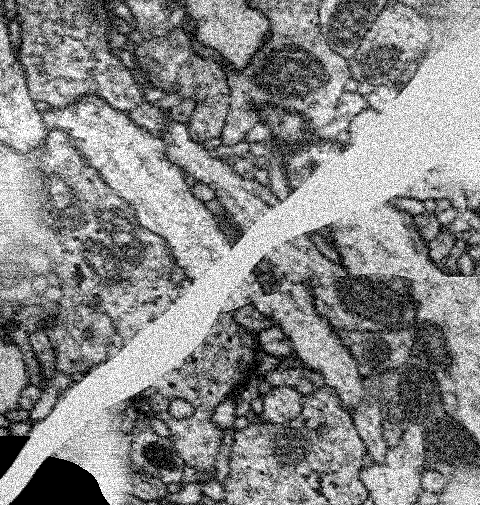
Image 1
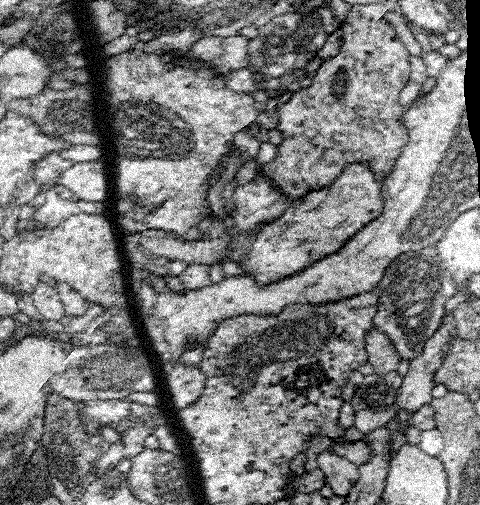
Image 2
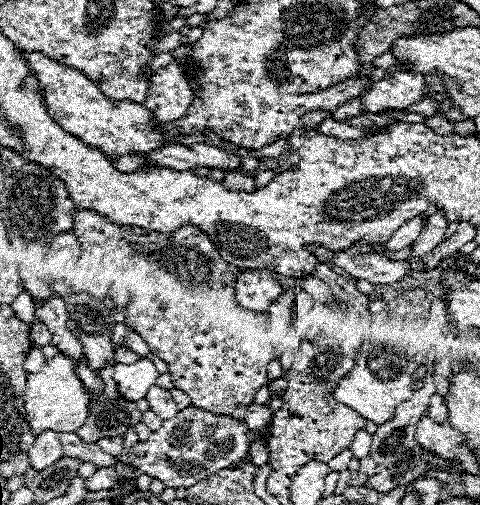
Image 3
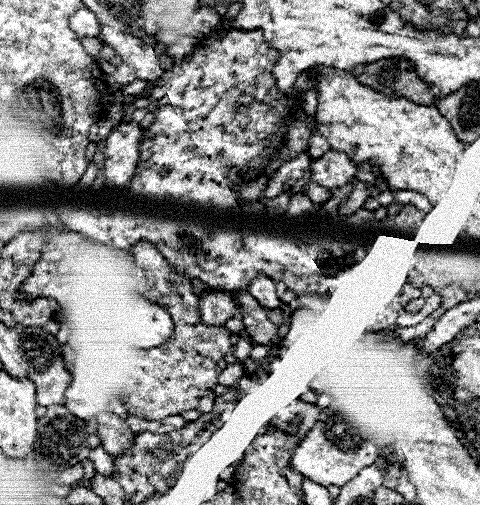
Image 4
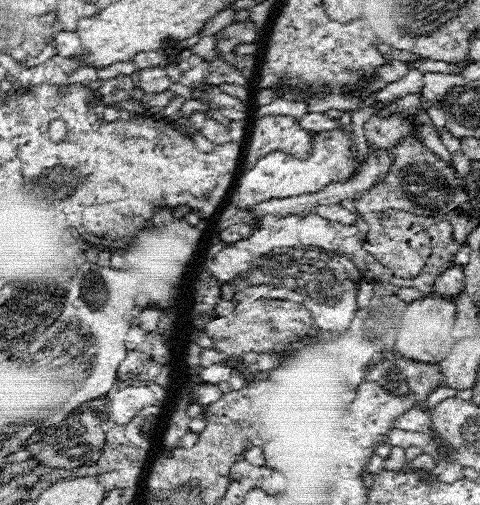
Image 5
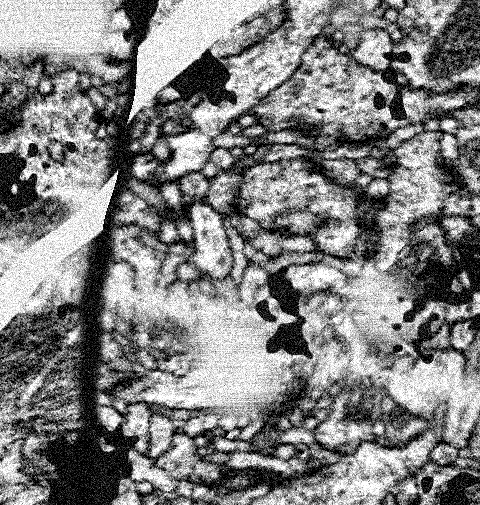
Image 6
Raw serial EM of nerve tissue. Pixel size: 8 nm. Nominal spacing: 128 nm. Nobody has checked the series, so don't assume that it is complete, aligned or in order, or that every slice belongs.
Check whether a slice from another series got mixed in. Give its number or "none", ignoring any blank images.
none

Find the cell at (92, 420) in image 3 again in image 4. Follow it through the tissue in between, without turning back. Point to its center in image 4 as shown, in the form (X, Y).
(62, 441)

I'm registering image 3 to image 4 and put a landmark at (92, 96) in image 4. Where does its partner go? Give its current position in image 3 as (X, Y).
(136, 14)

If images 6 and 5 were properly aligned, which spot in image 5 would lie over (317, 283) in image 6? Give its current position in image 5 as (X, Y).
(302, 227)

